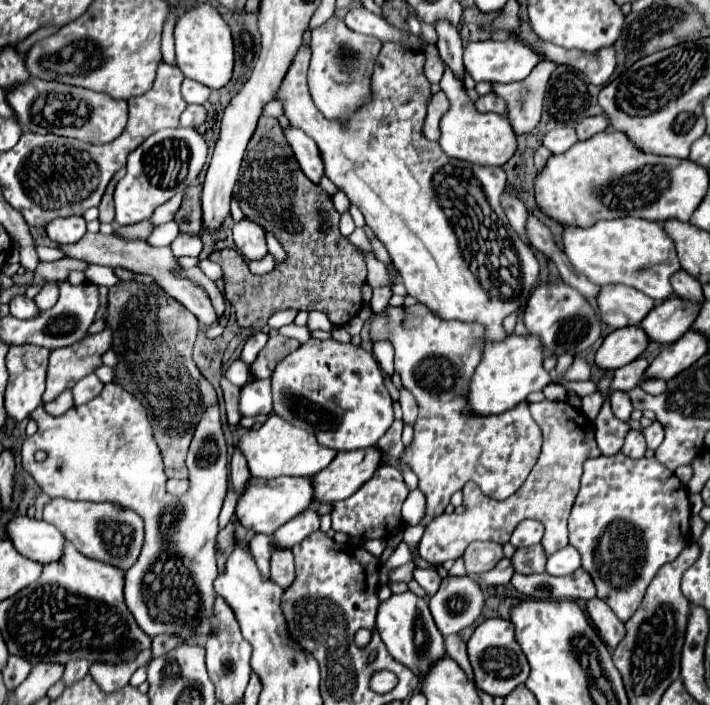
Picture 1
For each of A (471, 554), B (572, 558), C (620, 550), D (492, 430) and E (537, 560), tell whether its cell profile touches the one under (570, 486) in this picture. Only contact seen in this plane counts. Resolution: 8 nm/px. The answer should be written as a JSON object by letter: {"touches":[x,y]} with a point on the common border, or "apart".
{"A":{"touches":[481,541]},"B":{"touches":[558,549]},"C":{"touches":[576,494]},"D":{"touches":[526,476]},"E":{"touches":[545,549]}}

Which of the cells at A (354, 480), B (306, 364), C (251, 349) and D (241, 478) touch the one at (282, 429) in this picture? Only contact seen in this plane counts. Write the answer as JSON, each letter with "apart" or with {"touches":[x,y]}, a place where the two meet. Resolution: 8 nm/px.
{"A":{"touches":[326,466]},"B":{"touches":[306,431]},"C":"apart","D":{"touches":[245,458]}}

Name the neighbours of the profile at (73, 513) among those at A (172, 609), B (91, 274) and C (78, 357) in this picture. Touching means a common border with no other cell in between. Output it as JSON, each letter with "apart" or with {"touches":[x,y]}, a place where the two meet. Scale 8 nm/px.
{"A":{"touches":[122,507]},"B":"apart","C":"apart"}

